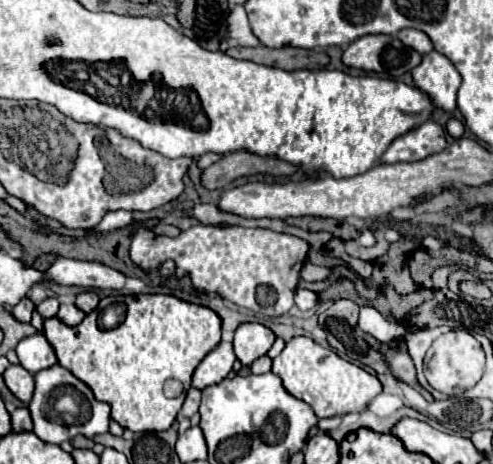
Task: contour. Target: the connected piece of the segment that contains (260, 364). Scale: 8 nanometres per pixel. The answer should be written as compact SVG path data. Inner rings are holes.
M264 355L264 357L256 359L256 361L250 365L252 373L256 375L268 373L268 371L270 371L270 367L272 367L272 359L270 359L268 355Z

